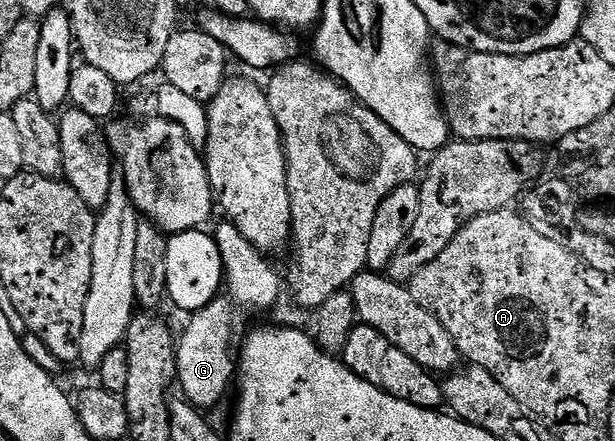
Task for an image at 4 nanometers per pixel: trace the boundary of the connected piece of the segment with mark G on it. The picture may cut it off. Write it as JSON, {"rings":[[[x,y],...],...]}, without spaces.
{"rings":[[[222,222],[223,224],[219,224],[216,228],[213,228],[213,235],[215,241],[217,242],[217,246],[221,250],[221,258],[223,259],[223,275],[225,277],[225,294],[220,294],[215,297],[214,300],[211,300],[204,308],[199,308],[195,312],[190,313],[189,319],[191,320],[187,324],[187,329],[184,330],[183,333],[178,333],[177,343],[175,346],[175,378],[177,381],[177,388],[180,388],[182,399],[188,400],[194,408],[198,408],[200,410],[208,410],[207,408],[215,408],[219,403],[223,400],[223,395],[227,392],[227,387],[232,387],[233,381],[237,376],[237,336],[235,340],[235,331],[239,328],[239,319],[242,318],[243,312],[263,312],[266,308],[271,308],[275,304],[275,299],[279,296],[279,280],[281,284],[281,276],[278,276],[275,273],[275,268],[270,264],[268,257],[264,255],[264,253],[259,252],[248,240],[245,238],[245,234],[241,234],[241,230],[237,230],[237,226],[233,226],[229,222]]]}

